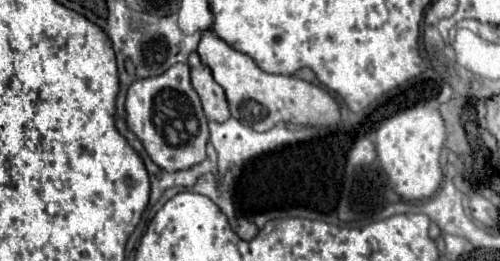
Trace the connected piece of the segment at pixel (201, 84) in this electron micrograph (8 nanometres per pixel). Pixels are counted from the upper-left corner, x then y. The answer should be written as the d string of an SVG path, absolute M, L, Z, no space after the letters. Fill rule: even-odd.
M192 53L188 59L190 65L190 79L192 79L192 87L198 93L204 113L210 121L228 121L230 117L230 109L228 109L228 101L224 95L224 89L212 79L212 73L206 65L202 65L198 53Z

